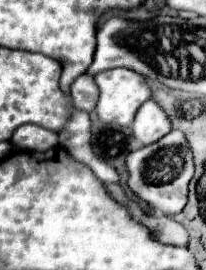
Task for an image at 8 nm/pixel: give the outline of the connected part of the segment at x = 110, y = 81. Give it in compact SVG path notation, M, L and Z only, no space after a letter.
M108 69L96 75L100 99L96 113L104 123L132 125L136 111L150 99L146 77L130 69Z

